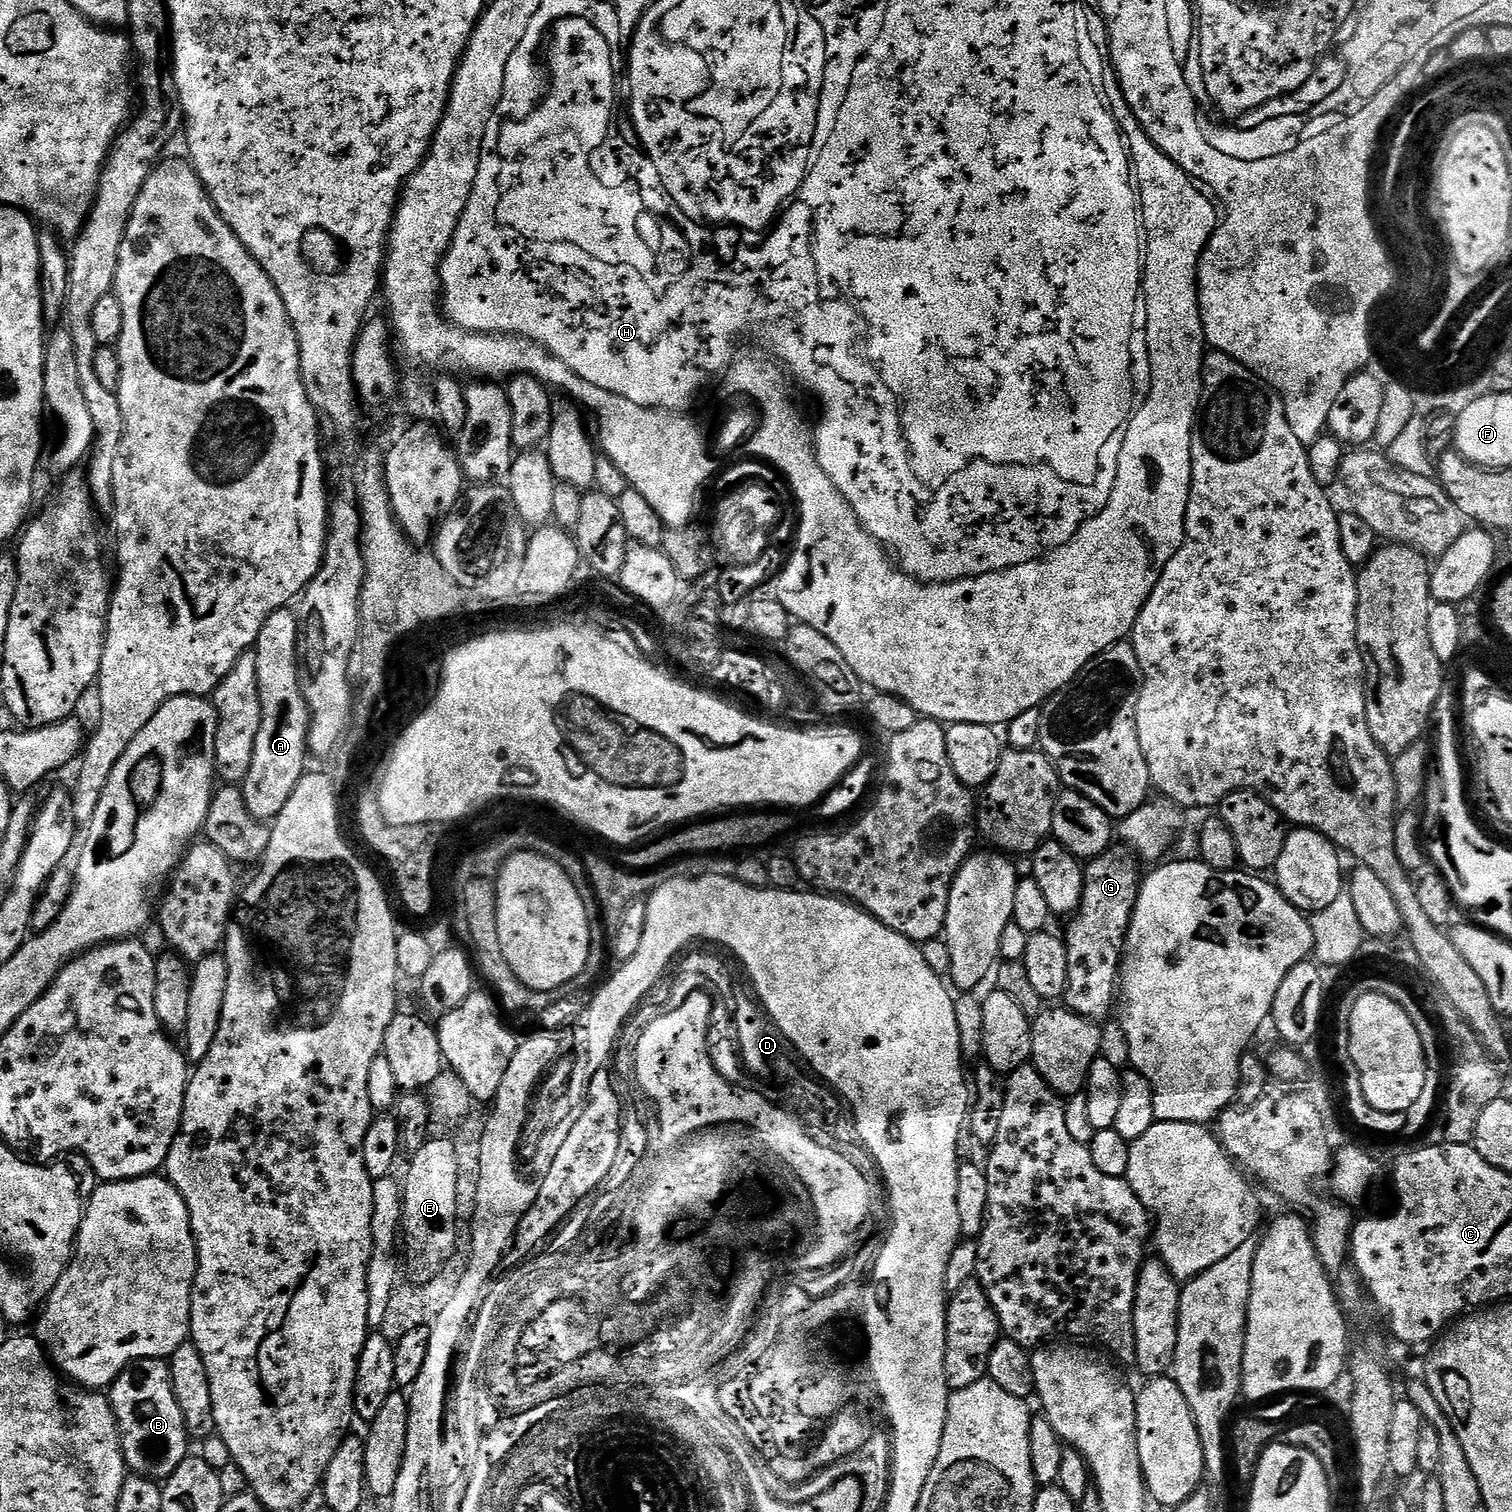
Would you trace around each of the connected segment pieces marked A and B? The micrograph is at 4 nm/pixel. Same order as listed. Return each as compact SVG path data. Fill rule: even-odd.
M291 607L279 608L276 612L270 614L270 618L266 618L266 622L262 626L262 630L258 634L254 645L254 651L258 658L258 694L262 702L262 726L258 726L258 738L254 742L254 758L250 762L250 770L248 776L242 782L242 791L244 793L244 801L252 814L259 820L271 822L275 820L276 815L282 810L282 806L286 806L286 802L290 802L290 794L294 794L294 786L298 786L298 782L305 774L306 765L304 763L310 760L308 750L308 727L312 724L312 714L309 711L309 701L305 696L304 684L302 683L302 657L300 654L300 621L297 613Z
M167 1359L138 1360L135 1364L128 1365L126 1371L124 1371L122 1375L113 1382L110 1389L110 1399L112 1402L112 1409L116 1415L116 1424L120 1427L120 1444L124 1448L124 1463L127 1471L137 1476L145 1476L148 1480L155 1480L157 1482L167 1480L169 1476L174 1474L174 1470L178 1470L178 1466L182 1466L182 1462L187 1460L190 1455L190 1449L188 1449L188 1443L190 1443L188 1426L186 1424L186 1418L182 1412L182 1406L178 1404L178 1398L174 1394L174 1386L172 1385L172 1369L169 1361Z

